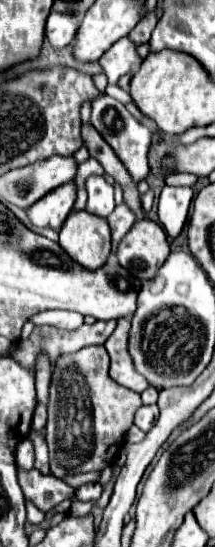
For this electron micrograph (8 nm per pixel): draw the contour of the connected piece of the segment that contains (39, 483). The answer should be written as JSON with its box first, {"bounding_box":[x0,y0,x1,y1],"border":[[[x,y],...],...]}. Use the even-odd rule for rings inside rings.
{"bounding_box":[18,469,72,513],"border":[[[32,469],[28,473],[18,471],[18,481],[20,481],[20,487],[22,487],[26,499],[30,497],[30,501],[36,503],[40,507],[40,511],[44,511],[44,513],[54,509],[58,503],[68,499],[68,495],[72,493],[70,485],[66,485],[64,481],[60,481],[52,475],[42,475],[36,469]]]}

